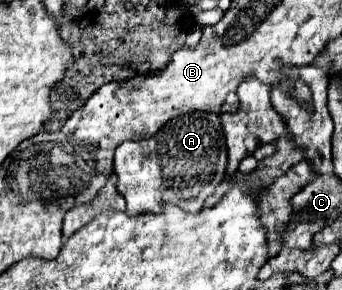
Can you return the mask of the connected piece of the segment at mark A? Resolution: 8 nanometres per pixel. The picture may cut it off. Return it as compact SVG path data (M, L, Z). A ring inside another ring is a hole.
M206 112L184 114L170 120L148 140L122 142L116 148L114 172L118 176L116 188L124 196L130 216L160 214L160 202L174 204L184 212L198 212L226 174L226 144L220 116Z

